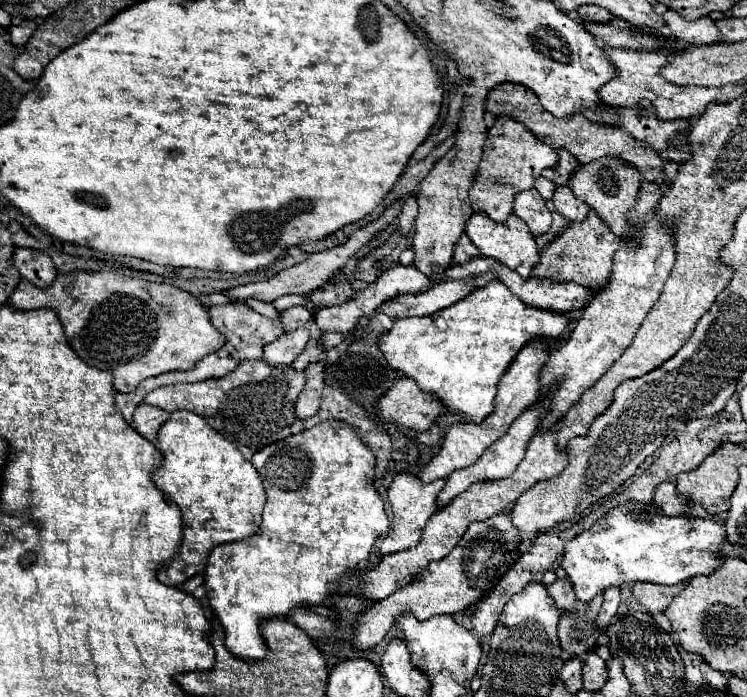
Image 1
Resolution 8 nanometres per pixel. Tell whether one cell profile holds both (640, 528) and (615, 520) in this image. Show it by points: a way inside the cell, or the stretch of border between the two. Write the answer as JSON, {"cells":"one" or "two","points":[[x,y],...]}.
{"cells":"one","points":[[628,529]]}

